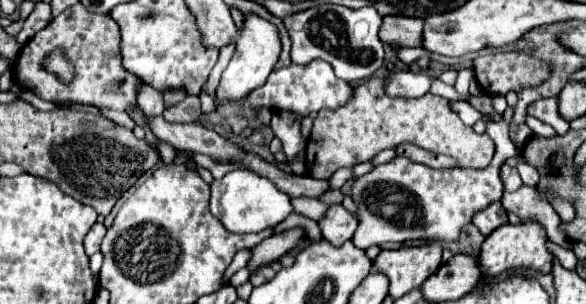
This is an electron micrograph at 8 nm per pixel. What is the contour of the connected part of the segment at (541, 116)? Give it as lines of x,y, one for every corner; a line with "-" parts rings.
545,99
545,101
535,101
529,107
529,115
537,117
543,123
549,123
557,135
565,135
569,131
569,123
559,115
557,111
557,99

